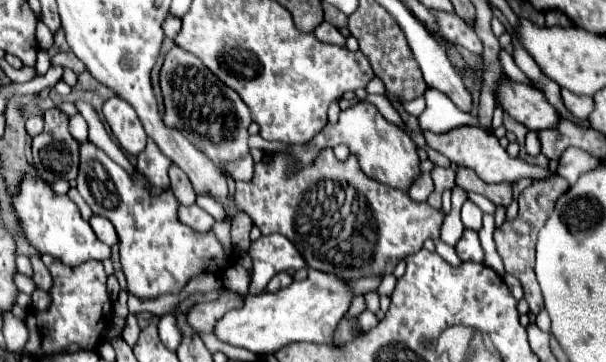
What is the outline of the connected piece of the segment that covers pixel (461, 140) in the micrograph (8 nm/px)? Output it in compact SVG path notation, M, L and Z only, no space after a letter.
M456 127L448 133L440 133L440 135L434 135L434 133L424 133L426 137L426 143L440 151L442 155L446 155L452 163L456 165L466 165L466 163L458 163L458 161L470 161L470 169L476 171L476 175L486 181L486 183L502 183L502 181L508 181L508 183L516 183L520 179L532 179L532 181L544 181L556 173L552 173L550 169L542 169L538 165L530 165L522 159L514 159L506 153L506 149L498 143L498 139L490 133L486 133L484 129L478 129L478 127Z

